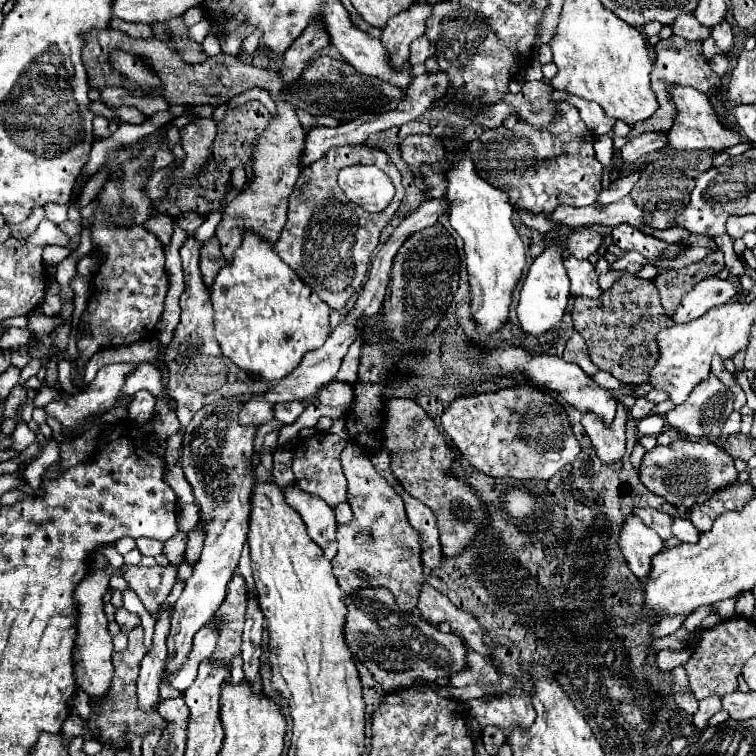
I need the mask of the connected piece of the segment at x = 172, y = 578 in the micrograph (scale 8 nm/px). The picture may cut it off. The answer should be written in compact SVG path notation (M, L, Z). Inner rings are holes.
M124 565L122 577L128 581L132 591L146 605L148 613L154 615L168 593L172 591L178 575L178 565L172 567L142 567L142 565Z

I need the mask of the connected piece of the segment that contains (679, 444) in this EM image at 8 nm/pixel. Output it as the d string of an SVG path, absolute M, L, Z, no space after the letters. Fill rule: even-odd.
M678 439L672 445L656 445L652 451L646 451L646 455L642 459L642 465L640 465L640 481L644 483L646 489L650 489L654 495L666 499L670 505L684 507L688 511L696 503L708 501L722 487L728 487L728 485L736 483L736 479L738 479L738 471L734 469L734 459L726 451L722 451L718 445L714 445L710 441Z

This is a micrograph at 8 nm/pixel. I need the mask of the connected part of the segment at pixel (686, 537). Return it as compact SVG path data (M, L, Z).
M674 519L672 531L684 543L696 543L700 539L700 531L688 519Z

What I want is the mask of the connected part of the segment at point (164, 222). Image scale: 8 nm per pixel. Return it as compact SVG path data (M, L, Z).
M158 215L154 219L150 219L146 223L146 227L158 235L158 239L168 247L170 245L170 237L172 237L172 229L174 229L174 217L170 215Z

